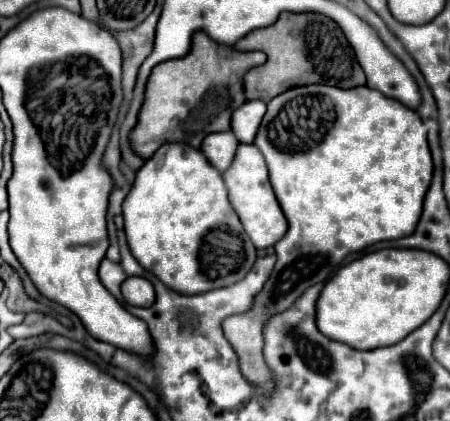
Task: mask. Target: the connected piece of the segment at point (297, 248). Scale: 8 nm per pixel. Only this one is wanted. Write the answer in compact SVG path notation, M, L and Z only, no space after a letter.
M308 84L282 92L268 102L268 112L260 124L254 144L266 158L272 188L288 220L288 232L274 246L278 262L264 288L256 294L252 308L244 314L228 316L222 322L222 330L238 354L244 378L270 394L274 390L274 374L268 370L262 356L262 328L268 318L288 310L306 288L326 282L348 254L360 252L362 248L382 240L396 240L412 234L422 214L424 194L432 182L434 164L420 116L398 100L368 86L342 90L326 84Z

